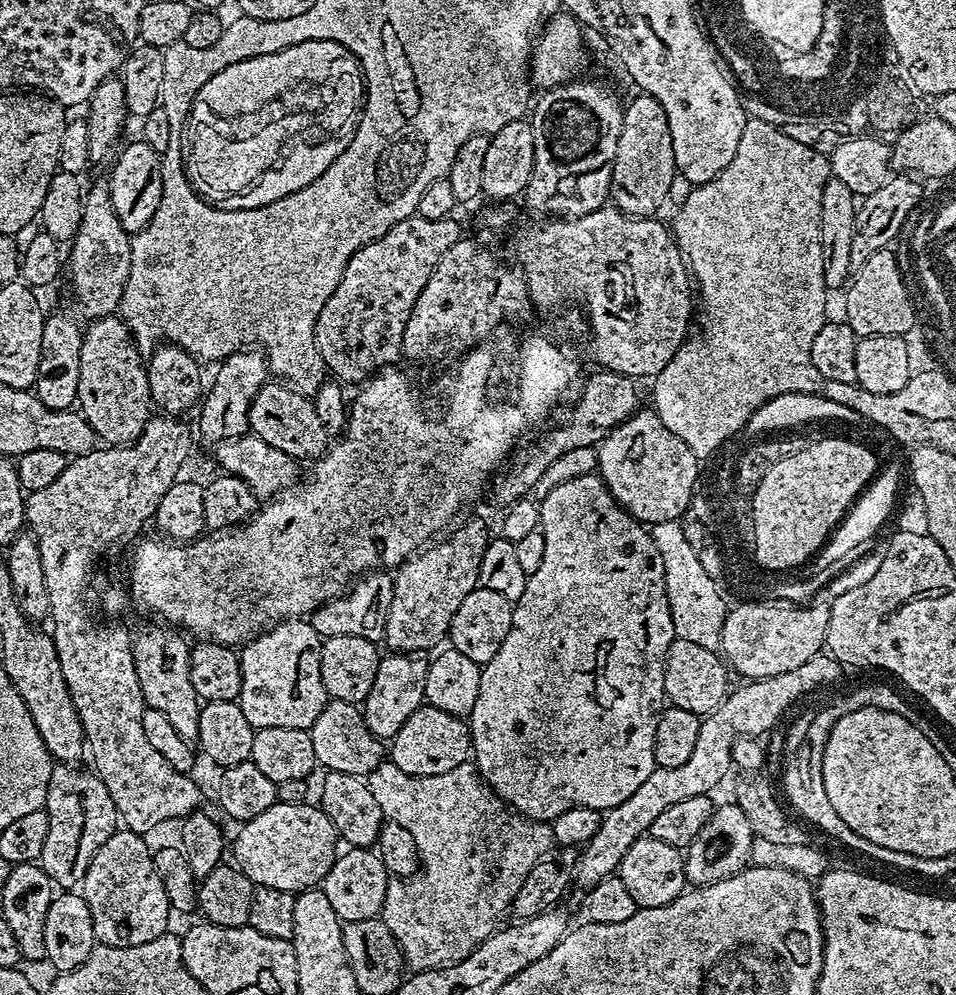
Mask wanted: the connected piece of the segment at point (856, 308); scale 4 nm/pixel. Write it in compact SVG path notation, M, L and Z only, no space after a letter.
M883 250L870 255L860 268L851 273L852 285L848 288L848 297L844 300L844 312L846 322L854 331L857 337L861 336L904 336L908 330L918 323L916 308L908 297L908 288L904 285L904 276L900 273L900 264L892 250Z

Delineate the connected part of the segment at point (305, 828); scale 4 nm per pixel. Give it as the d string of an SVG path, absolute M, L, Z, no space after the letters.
M271 804L258 818L243 821L232 844L235 867L256 888L299 894L323 881L338 855L338 833L332 819L319 807L300 804Z

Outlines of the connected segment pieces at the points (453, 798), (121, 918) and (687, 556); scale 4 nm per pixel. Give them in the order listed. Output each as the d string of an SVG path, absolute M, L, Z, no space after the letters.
M382 762L373 772L368 773L366 783L374 802L378 802L380 812L385 821L402 826L402 830L410 830L410 838L414 838L416 852L420 856L420 867L415 876L407 878L396 878L389 883L384 898L384 911L382 919L387 926L397 947L400 948L400 955L404 957L405 965L412 972L425 972L427 968L448 968L452 964L462 962L482 941L497 931L500 919L511 909L518 890L522 890L522 882L526 882L526 874L540 861L541 856L552 851L554 841L552 839L552 826L548 822L533 822L517 814L509 805L505 804L474 771L473 765L466 762L454 770L446 770L446 774L434 774L433 776L408 776L398 766L390 762Z
M117 830L94 854L82 881L83 907L92 923L92 938L97 945L125 948L156 940L169 927L167 895L153 869L153 857L144 845L143 835Z
M680 520L658 522L651 525L650 531L654 546L658 546L658 554L662 554L664 585L670 618L676 631L675 639L694 642L694 646L719 649L722 626L728 617L728 608L720 593L721 585L706 574L705 567L699 561L699 554L686 540L684 525Z

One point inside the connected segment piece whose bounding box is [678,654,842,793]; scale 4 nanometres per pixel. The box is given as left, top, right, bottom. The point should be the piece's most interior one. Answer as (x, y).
(771, 697)

